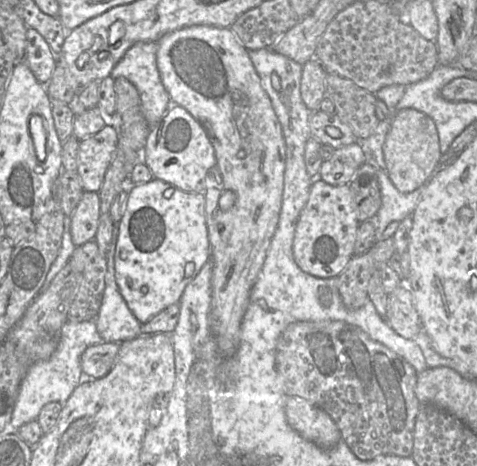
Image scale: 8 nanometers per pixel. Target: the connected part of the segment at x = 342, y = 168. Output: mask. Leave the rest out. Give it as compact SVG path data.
M355 142L336 149L331 159L323 161L317 178L332 186L349 185L364 163L365 148Z

